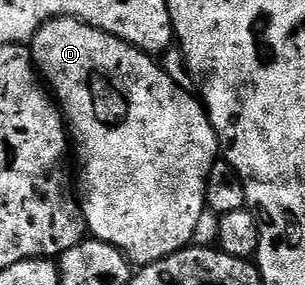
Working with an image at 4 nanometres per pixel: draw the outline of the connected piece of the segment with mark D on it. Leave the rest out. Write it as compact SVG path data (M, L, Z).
M54 18L52 22L47 22L31 39L29 49L31 59L35 61L36 71L49 87L50 93L65 119L69 138L73 143L74 157L75 154L79 157L77 197L83 208L83 221L87 224L90 237L99 238L105 244L113 244L131 263L139 268L167 258L169 255L192 245L197 232L197 220L201 220L207 205L205 200L207 177L221 154L219 137L215 135L215 129L212 128L209 116L203 109L202 101L192 91L182 90L180 86L173 84L173 80L169 80L162 65L152 55L143 53L105 31L87 26L84 22L78 22L76 18Z

